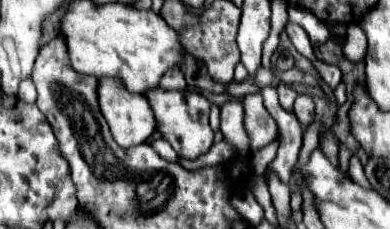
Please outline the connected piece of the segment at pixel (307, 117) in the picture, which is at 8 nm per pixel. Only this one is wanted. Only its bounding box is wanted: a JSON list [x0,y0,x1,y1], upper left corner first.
[294,94,314,126]

